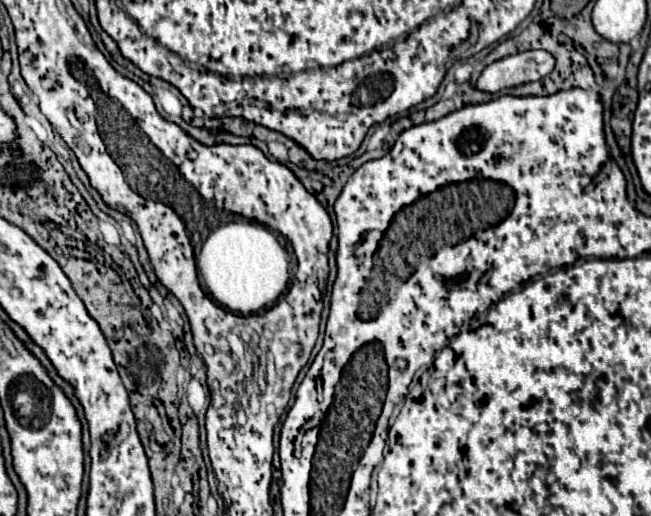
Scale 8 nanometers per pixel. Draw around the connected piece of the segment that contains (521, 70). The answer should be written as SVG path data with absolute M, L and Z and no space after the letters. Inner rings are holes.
M524 50L506 58L500 58L484 68L476 86L484 92L498 92L524 82L534 82L548 76L554 70L554 56L544 50Z

